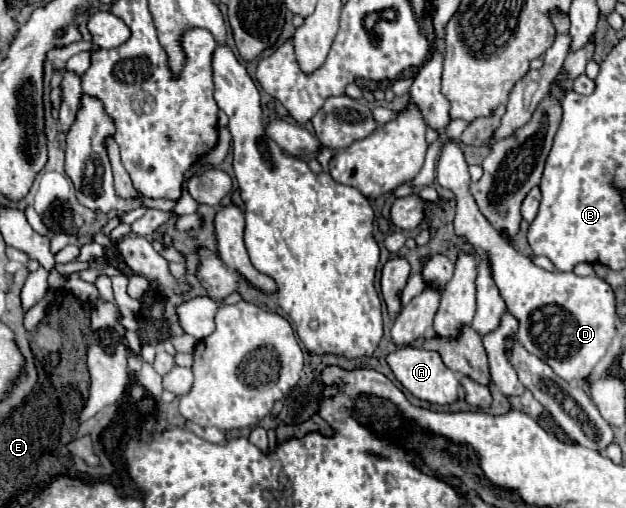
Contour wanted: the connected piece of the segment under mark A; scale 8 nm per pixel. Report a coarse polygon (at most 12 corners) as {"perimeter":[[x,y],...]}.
{"perimeter":[[434,351],[388,355],[396,379],[420,401],[458,401],[458,377]]}

